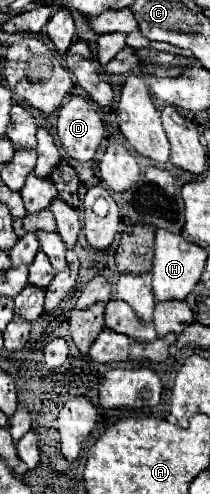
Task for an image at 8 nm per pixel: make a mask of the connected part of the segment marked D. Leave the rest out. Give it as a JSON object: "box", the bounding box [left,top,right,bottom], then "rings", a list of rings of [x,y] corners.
{"box":[58,97,104,161],"rings":[[[70,97],[58,109],[58,141],[76,161],[92,161],[104,137],[100,111],[90,99]]]}

